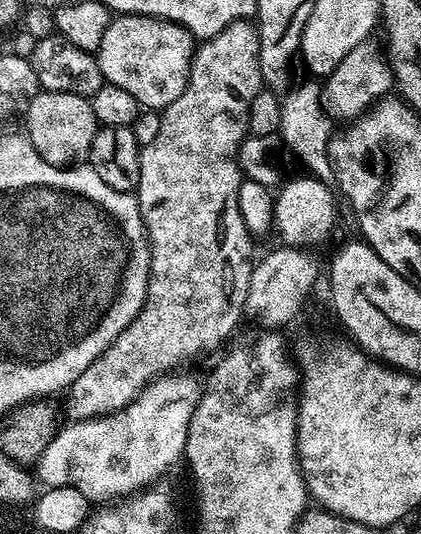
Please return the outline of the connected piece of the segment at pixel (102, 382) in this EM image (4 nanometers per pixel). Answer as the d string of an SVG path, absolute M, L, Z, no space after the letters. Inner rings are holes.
M250 20L236 21L196 48L191 59L191 78L187 80L187 89L162 110L160 134L151 137L139 155L139 216L153 250L147 282L149 299L144 301L139 314L132 317L127 329L117 335L114 343L102 350L96 361L91 361L75 374L65 393L68 422L91 421L123 409L136 401L156 379L182 370L179 369L182 365L214 349L222 350L228 344L226 341L230 339L231 332L238 327L239 320L245 317L253 268L253 235L245 227L245 219L241 219L241 207L237 207L241 170L236 154L249 133L247 108L262 88L259 30Z

